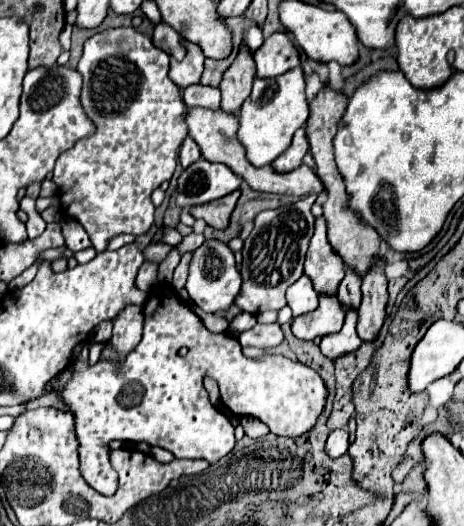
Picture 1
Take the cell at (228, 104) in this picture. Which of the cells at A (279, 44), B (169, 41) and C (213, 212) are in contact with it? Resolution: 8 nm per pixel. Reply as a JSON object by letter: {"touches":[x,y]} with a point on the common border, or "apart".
{"A":{"touches":[255,65]},"B":"apart","C":"apart"}

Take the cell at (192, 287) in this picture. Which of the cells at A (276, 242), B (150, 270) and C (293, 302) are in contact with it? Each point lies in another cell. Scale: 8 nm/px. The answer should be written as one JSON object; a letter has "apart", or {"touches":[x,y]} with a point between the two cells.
{"A":{"touches":[241,283]},"B":"apart","C":"apart"}

